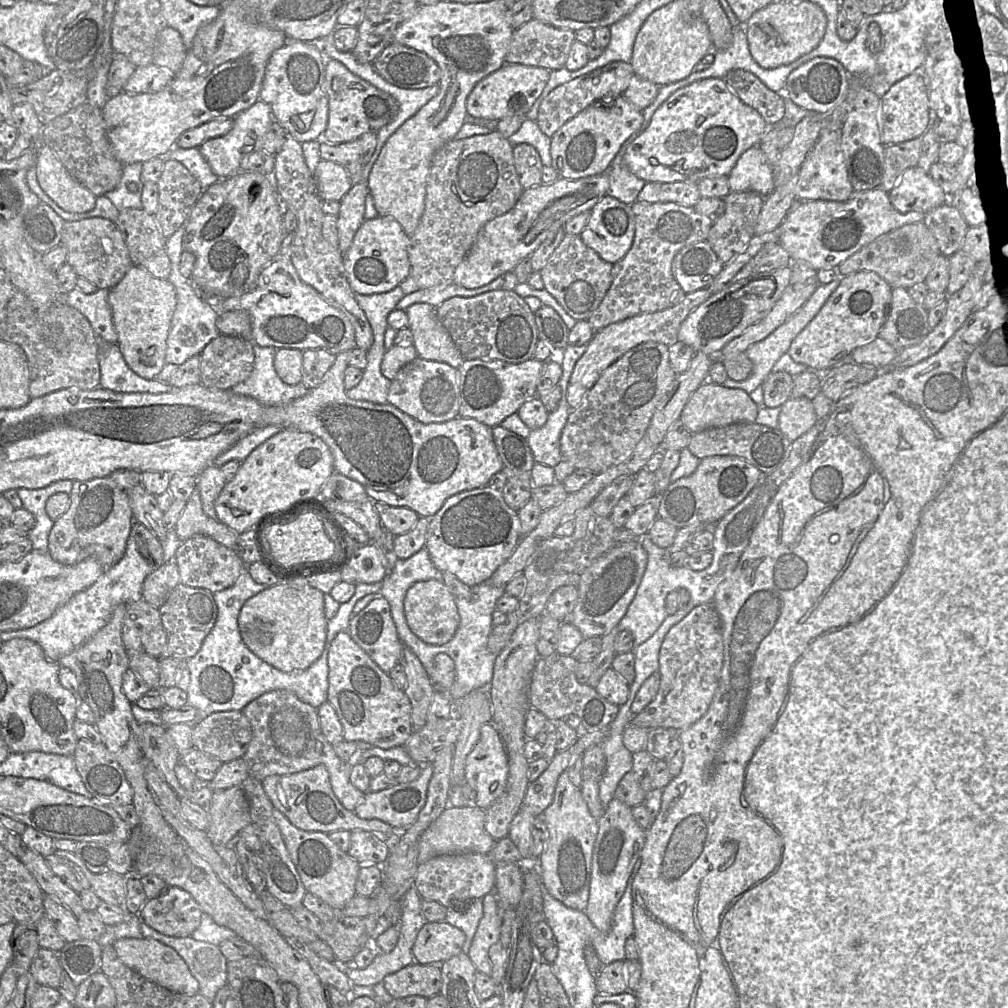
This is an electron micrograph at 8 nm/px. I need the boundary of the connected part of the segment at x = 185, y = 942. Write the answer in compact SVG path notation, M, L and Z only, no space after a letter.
M140 923L142 935L173 948L185 961L192 975L199 982L199 992L213 1003L217 992L227 984L228 960L218 946L189 937L171 937Z

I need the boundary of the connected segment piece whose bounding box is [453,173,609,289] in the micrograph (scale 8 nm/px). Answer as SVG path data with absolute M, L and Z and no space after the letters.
M602 173L576 180L558 178L552 183L524 189L512 209L488 221L480 229L470 251L456 267L453 282L467 289L475 289L512 271L552 232L562 228L573 216L590 211L606 195L608 188L609 178L606 173Z

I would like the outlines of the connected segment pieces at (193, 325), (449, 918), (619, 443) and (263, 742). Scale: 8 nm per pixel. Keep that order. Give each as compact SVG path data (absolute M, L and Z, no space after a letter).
M186 222L166 241L166 252L171 261L171 272L168 281L175 286L177 305L168 333L165 362L178 366L191 357L200 355L205 346L220 334L216 326L216 319L220 311L208 302L206 294L196 288L192 282L192 278L185 278L180 272L185 233Z
M481 898L471 901L467 908L455 909L448 907L445 920L447 923L461 929L465 935L462 952L468 954L472 940L483 916L483 900Z
M649 341L627 351L601 374L582 403L569 413L560 437L562 461L594 474L623 462L646 434L656 408L673 389L677 376L670 365L667 345Z
M281 689L262 694L247 704L242 712L252 727L252 737L242 757L249 776L262 781L268 776L290 775L324 765L334 794L344 808L354 812L365 793L350 781L351 764L337 756L323 735L316 708L301 701L293 692Z

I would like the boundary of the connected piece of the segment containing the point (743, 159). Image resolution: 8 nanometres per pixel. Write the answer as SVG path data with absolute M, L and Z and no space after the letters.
M759 146L741 154L728 175L730 192L755 192L768 196L775 188L775 173Z

